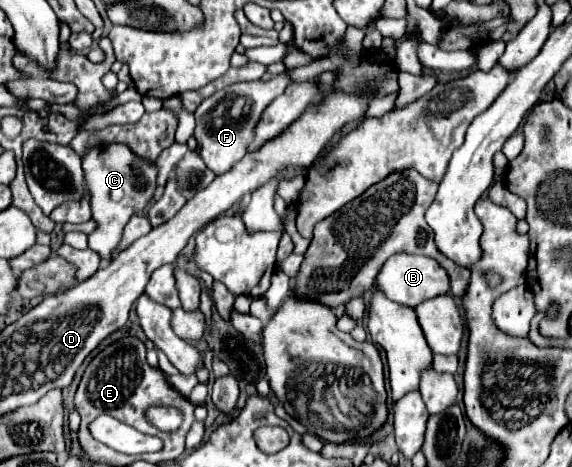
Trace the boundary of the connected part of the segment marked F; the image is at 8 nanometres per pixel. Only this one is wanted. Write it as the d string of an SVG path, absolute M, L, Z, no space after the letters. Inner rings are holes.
M288 70L274 76L268 82L266 80L238 82L238 84L232 84L232 86L220 90L212 98L206 98L198 106L194 138L198 142L196 150L202 156L208 170L212 170L214 174L224 174L226 170L230 170L236 164L236 160L244 158L244 154L248 152L248 142L252 142L252 130L256 130L256 122L260 120L260 114L266 110L266 106L274 98L278 98L286 90L286 86L290 82L292 80L288 76ZM230 110L248 110L248 120L244 116L232 116Z

